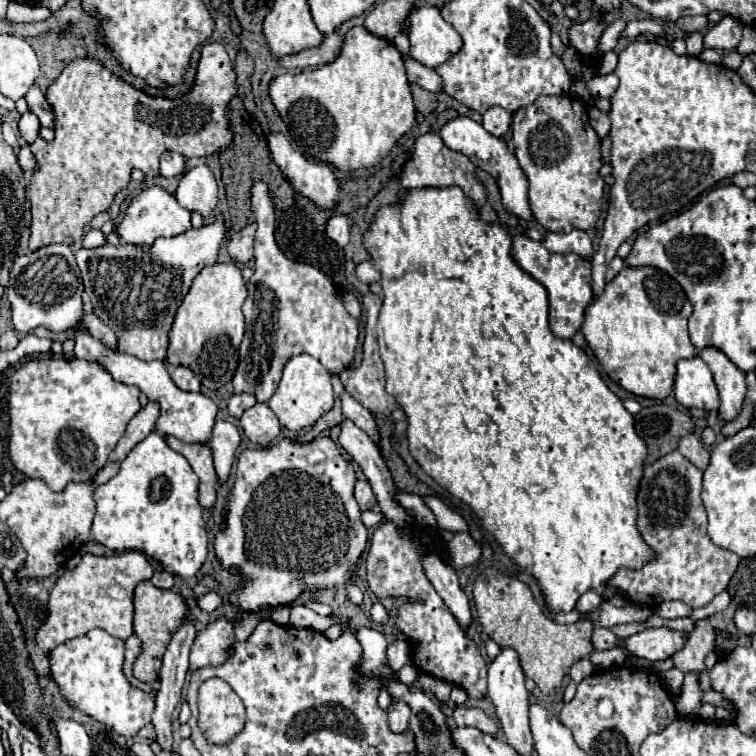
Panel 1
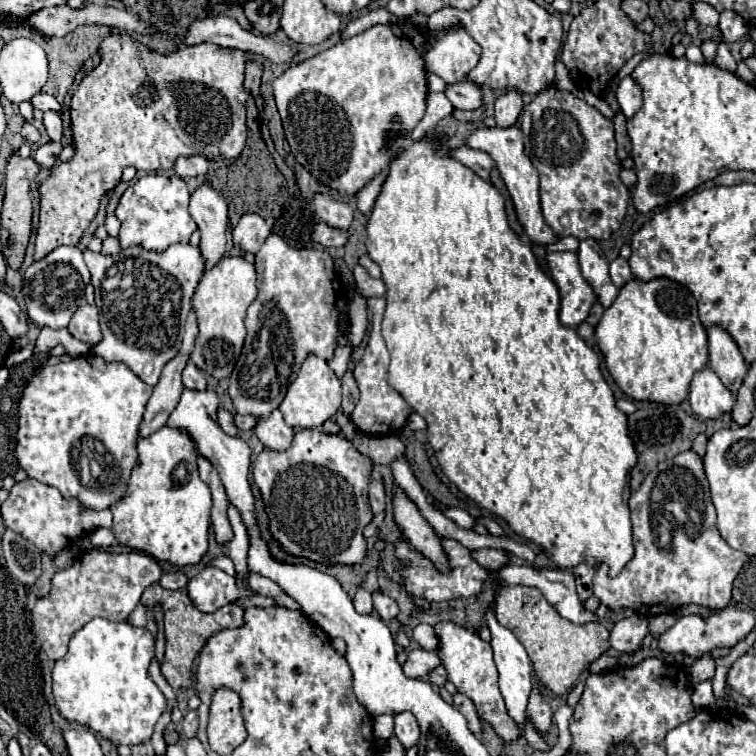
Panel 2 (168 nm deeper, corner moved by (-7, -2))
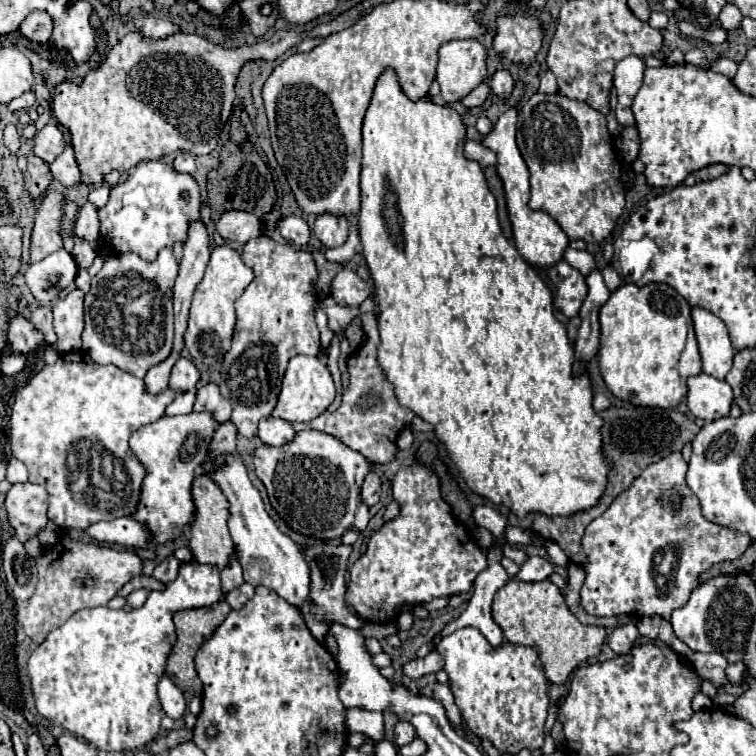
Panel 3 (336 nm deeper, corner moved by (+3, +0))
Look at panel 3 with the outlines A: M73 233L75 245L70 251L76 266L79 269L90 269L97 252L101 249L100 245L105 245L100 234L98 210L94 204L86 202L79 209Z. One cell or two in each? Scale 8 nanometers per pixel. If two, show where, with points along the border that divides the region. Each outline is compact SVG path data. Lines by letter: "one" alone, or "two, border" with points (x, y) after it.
A: two, border (75, 236), (84, 238), (98, 251)

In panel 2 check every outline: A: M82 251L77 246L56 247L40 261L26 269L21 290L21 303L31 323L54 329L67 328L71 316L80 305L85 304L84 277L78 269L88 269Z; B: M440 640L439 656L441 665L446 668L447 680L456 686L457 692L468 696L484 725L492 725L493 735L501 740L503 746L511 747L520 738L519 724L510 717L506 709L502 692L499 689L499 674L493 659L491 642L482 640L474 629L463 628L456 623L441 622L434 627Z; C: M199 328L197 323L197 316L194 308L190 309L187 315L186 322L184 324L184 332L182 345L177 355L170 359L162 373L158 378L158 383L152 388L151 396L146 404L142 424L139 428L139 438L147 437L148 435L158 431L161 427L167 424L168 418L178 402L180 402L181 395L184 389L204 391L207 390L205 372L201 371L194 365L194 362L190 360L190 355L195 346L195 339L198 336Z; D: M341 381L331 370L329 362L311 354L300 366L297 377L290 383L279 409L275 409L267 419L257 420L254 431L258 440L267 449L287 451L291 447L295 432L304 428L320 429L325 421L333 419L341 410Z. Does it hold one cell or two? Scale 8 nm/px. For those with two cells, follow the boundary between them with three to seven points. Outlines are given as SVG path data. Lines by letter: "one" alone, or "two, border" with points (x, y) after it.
A: one
B: one
C: two, border (189, 359), (181, 373), (181, 382), (185, 388)
D: two, border (279, 409), (283, 420), (296, 430)

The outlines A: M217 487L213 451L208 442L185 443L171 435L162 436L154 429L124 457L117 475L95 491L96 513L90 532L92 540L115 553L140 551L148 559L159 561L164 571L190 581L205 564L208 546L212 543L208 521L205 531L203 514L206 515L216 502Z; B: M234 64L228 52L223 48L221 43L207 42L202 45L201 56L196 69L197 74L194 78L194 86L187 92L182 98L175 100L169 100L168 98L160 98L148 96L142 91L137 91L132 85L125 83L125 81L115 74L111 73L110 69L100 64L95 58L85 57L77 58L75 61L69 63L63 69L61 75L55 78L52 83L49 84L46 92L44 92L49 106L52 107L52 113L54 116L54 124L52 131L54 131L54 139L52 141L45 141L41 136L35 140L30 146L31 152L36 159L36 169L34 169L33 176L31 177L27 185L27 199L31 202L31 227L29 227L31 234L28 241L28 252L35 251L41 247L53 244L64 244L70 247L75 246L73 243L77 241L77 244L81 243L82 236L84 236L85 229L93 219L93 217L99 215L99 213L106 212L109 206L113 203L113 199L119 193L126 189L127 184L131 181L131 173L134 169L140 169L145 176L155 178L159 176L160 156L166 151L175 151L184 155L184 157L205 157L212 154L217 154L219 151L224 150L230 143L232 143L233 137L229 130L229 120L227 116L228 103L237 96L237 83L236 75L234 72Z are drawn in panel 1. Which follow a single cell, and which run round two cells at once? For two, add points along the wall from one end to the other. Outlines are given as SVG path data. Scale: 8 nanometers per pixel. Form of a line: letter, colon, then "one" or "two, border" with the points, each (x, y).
A: two, border (165, 436), (164, 440), (188, 462), (197, 477), (198, 502), (206, 511)
B: one

